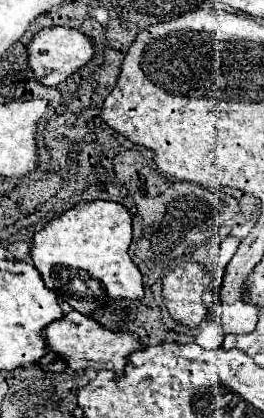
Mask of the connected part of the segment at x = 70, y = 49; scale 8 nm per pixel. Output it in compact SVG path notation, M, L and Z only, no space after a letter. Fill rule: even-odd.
M50 27L50 29L38 31L30 39L30 43L26 45L26 53L28 53L28 67L32 69L34 81L38 81L40 85L58 85L92 59L94 47L92 47L92 41L78 29Z

